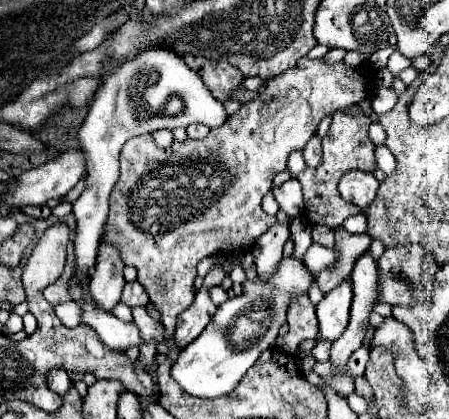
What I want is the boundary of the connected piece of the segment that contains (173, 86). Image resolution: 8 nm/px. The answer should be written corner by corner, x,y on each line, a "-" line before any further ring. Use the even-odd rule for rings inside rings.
150,48
138,54
134,60
124,62
120,68
106,74
102,86
94,94
94,100
88,110
88,118
84,120
78,140
80,148
86,156
86,188
80,198
72,204
72,212
76,216
76,238
74,238
74,276
68,284
68,292
72,302
80,306
82,316
80,324
94,328
100,340
112,350
126,350
128,346
142,344
142,336
138,326
126,324
112,314
96,308
84,298
82,282
90,274
96,264
98,246
104,232
104,222
108,218
108,198
118,182
118,154
122,146
138,136
138,134
152,134
160,128
174,130
176,126
190,126
194,122
206,124
210,128
220,126
226,120
224,106
210,94
210,90
202,84
200,74
192,72
184,60
166,50
166,48

